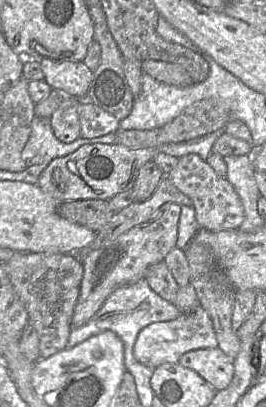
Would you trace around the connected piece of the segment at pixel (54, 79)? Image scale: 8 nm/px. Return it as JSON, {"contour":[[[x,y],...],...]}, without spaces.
{"contour":[[[40,60],[44,81],[65,96],[85,98],[92,81],[93,72],[82,61]]]}

